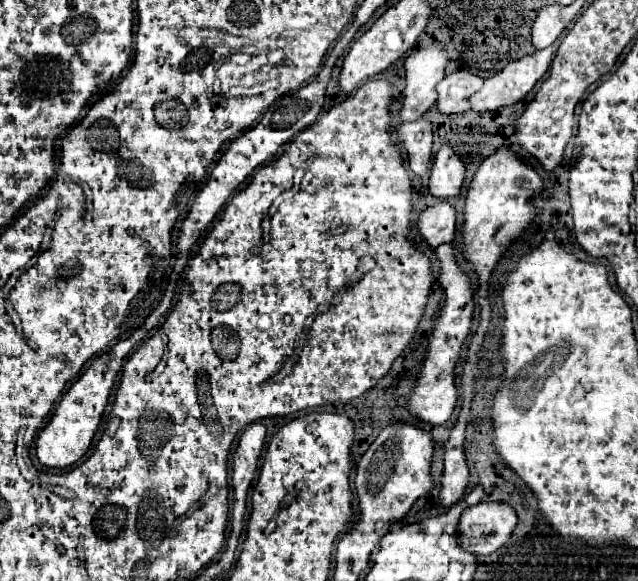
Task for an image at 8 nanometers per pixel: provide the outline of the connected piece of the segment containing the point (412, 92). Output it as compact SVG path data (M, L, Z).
M439 44L415 50L405 62L405 92L401 98L401 122L419 120L437 102L437 82L445 76L447 56Z

